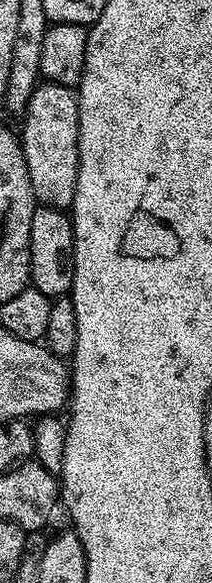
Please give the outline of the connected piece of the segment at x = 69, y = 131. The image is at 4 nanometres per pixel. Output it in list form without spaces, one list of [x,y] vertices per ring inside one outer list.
[[[39,83],[38,87],[34,89],[32,98],[28,102],[21,120],[23,128],[20,128],[20,139],[35,201],[39,205],[48,208],[69,209],[74,202],[76,178],[78,177],[78,127],[80,126],[80,114],[78,113],[78,97],[75,89],[66,88],[63,84]]]

